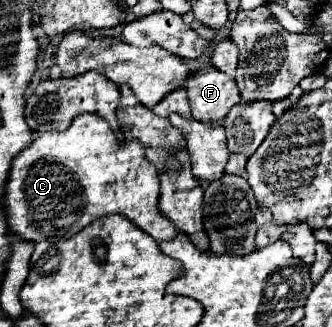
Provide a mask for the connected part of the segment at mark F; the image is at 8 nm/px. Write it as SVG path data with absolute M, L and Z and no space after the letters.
M203 65L193 71L185 83L191 115L199 121L213 121L221 125L225 113L241 101L237 83L213 65Z

